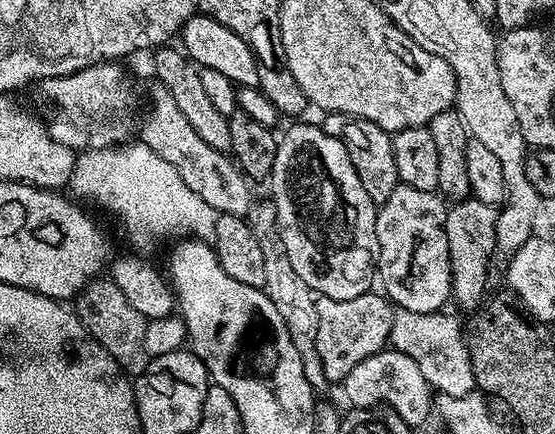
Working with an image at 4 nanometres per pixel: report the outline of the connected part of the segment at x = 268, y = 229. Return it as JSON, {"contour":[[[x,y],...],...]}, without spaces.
{"contour":[[[265,196],[265,198],[259,200],[254,199],[247,219],[254,228],[254,232],[259,238],[262,247],[263,272],[266,275],[262,292],[287,326],[291,342],[294,343],[295,350],[299,351],[300,360],[303,362],[303,370],[307,377],[307,382],[311,384],[314,391],[321,392],[321,389],[328,387],[329,381],[325,373],[323,373],[322,363],[318,354],[316,301],[307,284],[303,282],[303,278],[299,277],[294,267],[291,266],[291,260],[287,256],[287,248],[283,243],[281,230],[278,226],[278,212],[275,210],[272,197]]]}

